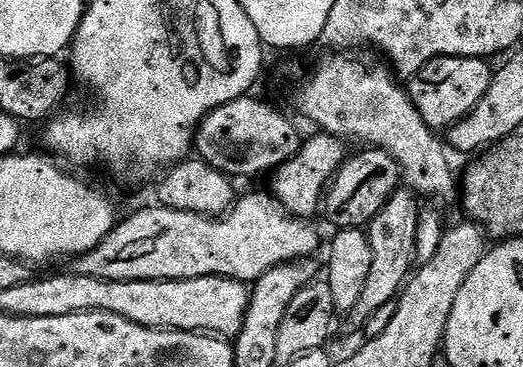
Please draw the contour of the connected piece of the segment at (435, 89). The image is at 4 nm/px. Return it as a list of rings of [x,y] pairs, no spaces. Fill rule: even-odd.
[[[440,56],[427,62],[427,66],[419,70],[419,74],[412,76],[407,84],[409,97],[430,128],[448,129],[450,124],[457,123],[468,112],[472,112],[475,106],[479,106],[483,94],[487,94],[493,81],[494,69],[489,68],[489,64],[488,59],[480,56]]]

